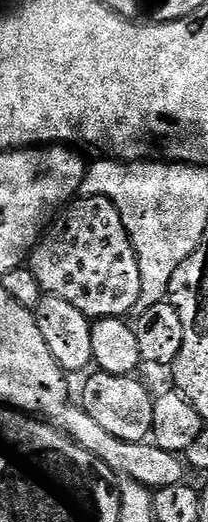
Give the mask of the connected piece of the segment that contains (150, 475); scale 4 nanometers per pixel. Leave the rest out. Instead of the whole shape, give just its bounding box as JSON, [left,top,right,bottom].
[58,405,185,491]

